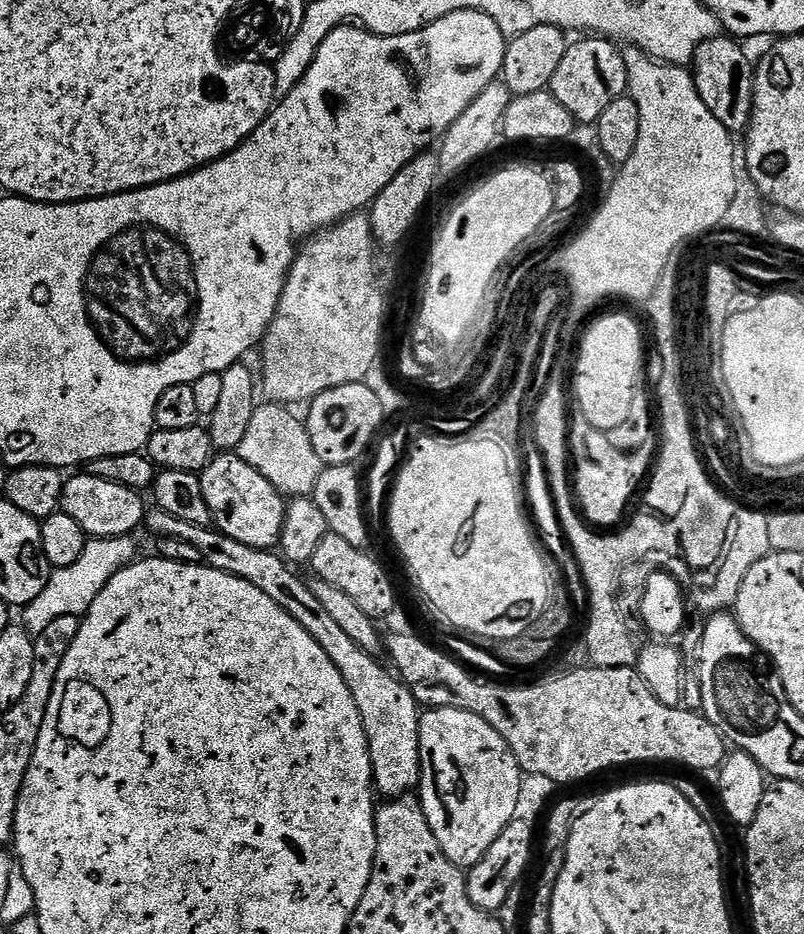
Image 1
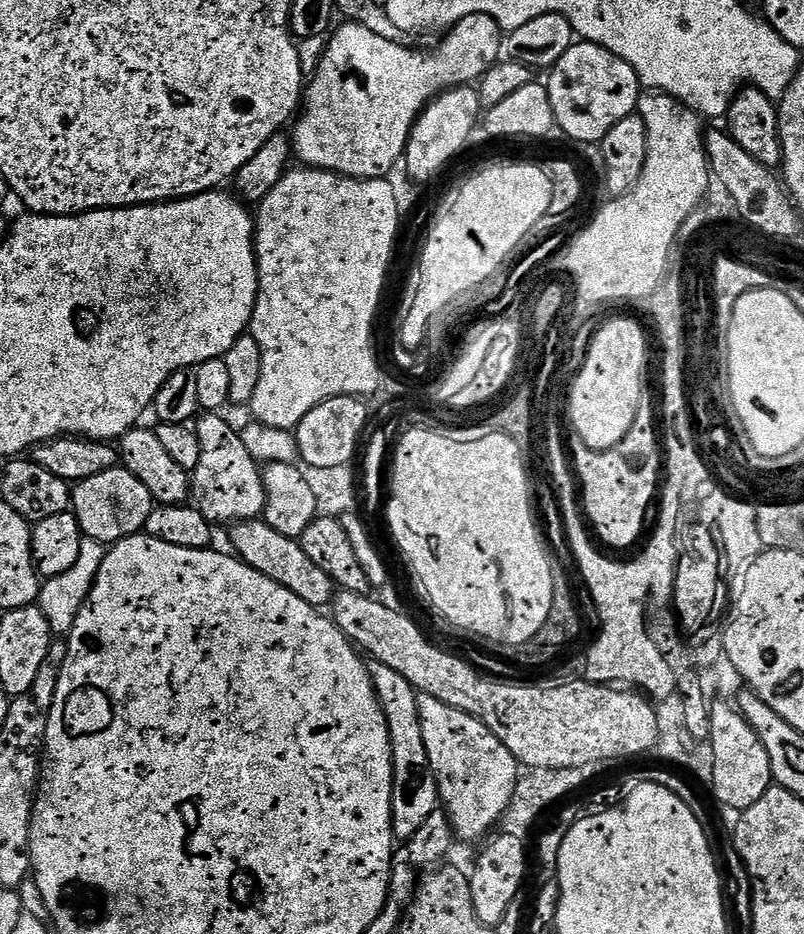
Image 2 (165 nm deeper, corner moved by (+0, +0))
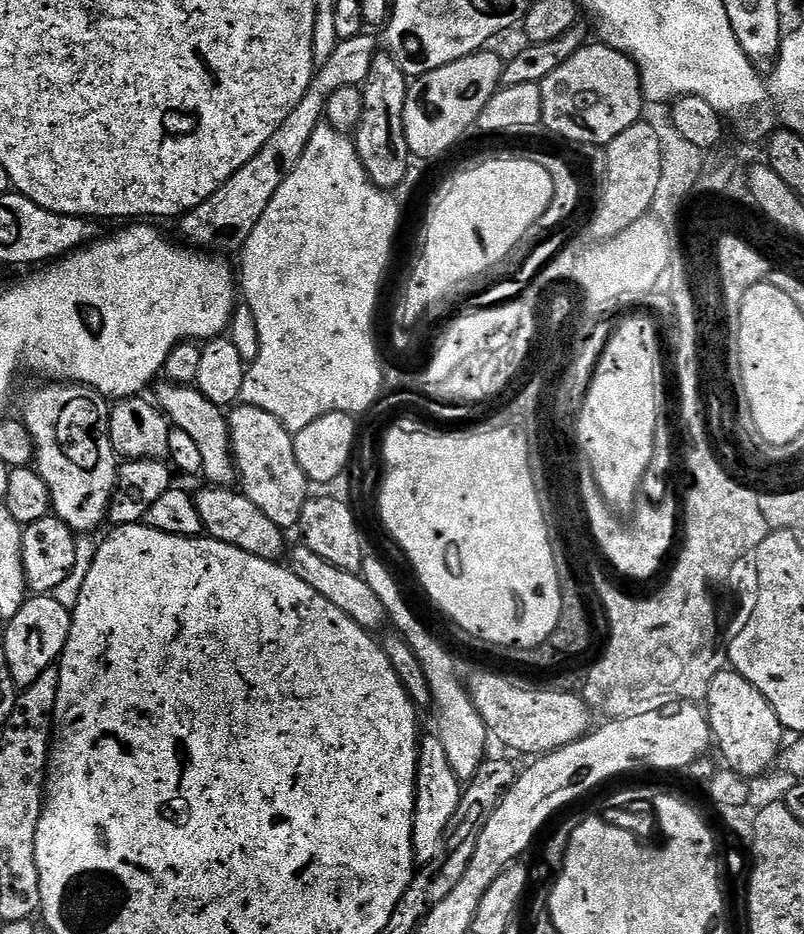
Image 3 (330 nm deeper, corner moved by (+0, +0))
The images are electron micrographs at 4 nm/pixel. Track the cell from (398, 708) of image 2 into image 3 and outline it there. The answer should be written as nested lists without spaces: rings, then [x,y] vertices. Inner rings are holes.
[[[425,735],[420,742],[416,767],[416,809],[412,827],[412,859],[417,865],[429,864],[440,853],[446,833],[453,827],[461,795],[462,781],[454,774],[454,766],[450,766],[439,736]]]

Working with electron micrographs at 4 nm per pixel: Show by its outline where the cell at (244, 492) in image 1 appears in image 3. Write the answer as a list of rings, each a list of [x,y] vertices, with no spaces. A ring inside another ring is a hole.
[[[161,383],[155,403],[178,430],[186,430],[202,453],[202,476],[209,485],[228,486],[237,479],[236,461],[232,459],[232,439],[228,429],[228,417],[221,405],[210,402],[200,389],[186,384]]]

